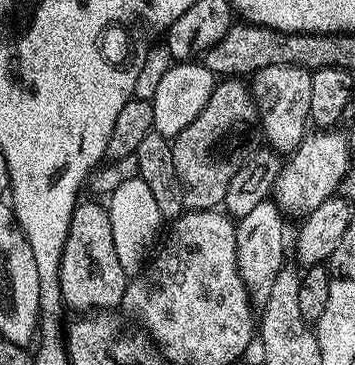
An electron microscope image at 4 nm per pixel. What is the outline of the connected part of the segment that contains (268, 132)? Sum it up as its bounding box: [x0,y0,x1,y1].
[251,65,310,155]

